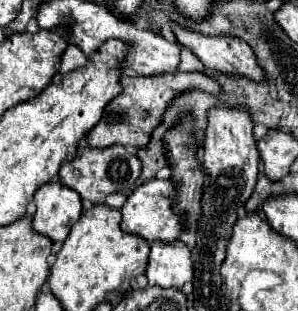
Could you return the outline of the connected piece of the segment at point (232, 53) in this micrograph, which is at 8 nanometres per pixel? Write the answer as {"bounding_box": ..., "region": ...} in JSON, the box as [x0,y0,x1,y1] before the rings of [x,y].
{"bounding_box":[173,24,265,82],"region":[[[173,24],[173,32],[179,44],[189,48],[203,62],[205,68],[213,68],[231,76],[245,76],[253,82],[265,80],[265,72],[257,64],[257,56],[247,42],[231,36],[209,38],[181,28],[179,24]]]}

